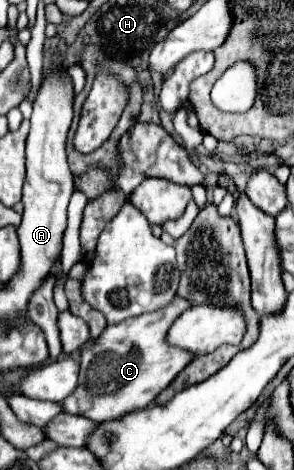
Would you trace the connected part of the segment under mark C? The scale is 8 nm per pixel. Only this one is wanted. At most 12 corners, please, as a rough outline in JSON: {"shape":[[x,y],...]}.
{"shape":[[192,303],[108,325],[66,413],[146,409],[196,357],[166,341]]}

